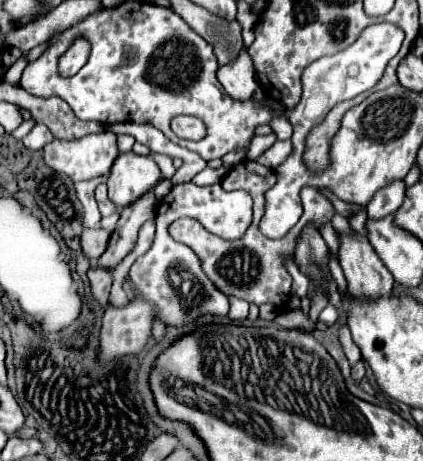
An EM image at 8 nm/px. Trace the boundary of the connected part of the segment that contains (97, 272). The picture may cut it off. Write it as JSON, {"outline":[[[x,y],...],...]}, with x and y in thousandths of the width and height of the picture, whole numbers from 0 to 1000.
{"outline":[[[215,568],[215,586],[206,590],[210,607],[215,607],[215,633],[220,642],[239,655],[239,659],[253,659],[258,651],[258,629],[262,629],[262,616],[267,616],[267,594],[262,590],[243,590],[229,568]]]}

